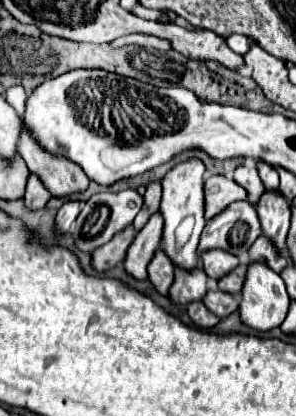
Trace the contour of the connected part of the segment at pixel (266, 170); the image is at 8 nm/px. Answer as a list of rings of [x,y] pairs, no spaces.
[[[258,163],[258,173],[260,173],[260,179],[262,179],[266,189],[278,191],[278,173],[276,173],[276,169],[272,165]]]

